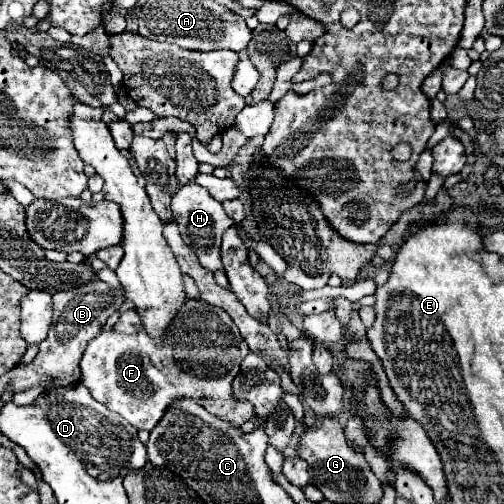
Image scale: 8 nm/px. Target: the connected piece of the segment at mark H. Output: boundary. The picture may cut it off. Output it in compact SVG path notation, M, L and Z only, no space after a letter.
M189 182L181 186L171 200L171 210L175 216L175 222L179 226L179 232L189 248L193 248L195 256L203 264L203 268L209 268L209 272L223 270L221 262L221 230L227 230L233 226L233 220L223 212L221 202L217 202L203 186L197 186L195 182Z

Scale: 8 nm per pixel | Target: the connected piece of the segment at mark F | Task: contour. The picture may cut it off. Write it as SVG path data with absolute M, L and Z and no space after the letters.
M187 298L159 344L147 336L139 314L129 308L121 312L111 330L97 334L87 344L81 358L81 384L89 388L95 400L127 418L137 430L151 432L169 404L179 398L193 398L221 420L241 426L253 418L253 408L233 396L231 382L249 352L227 312L211 308L203 300Z

